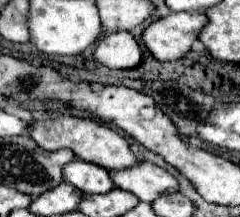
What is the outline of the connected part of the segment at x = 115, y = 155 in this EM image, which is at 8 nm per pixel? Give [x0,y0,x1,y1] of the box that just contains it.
[30,113,138,169]

